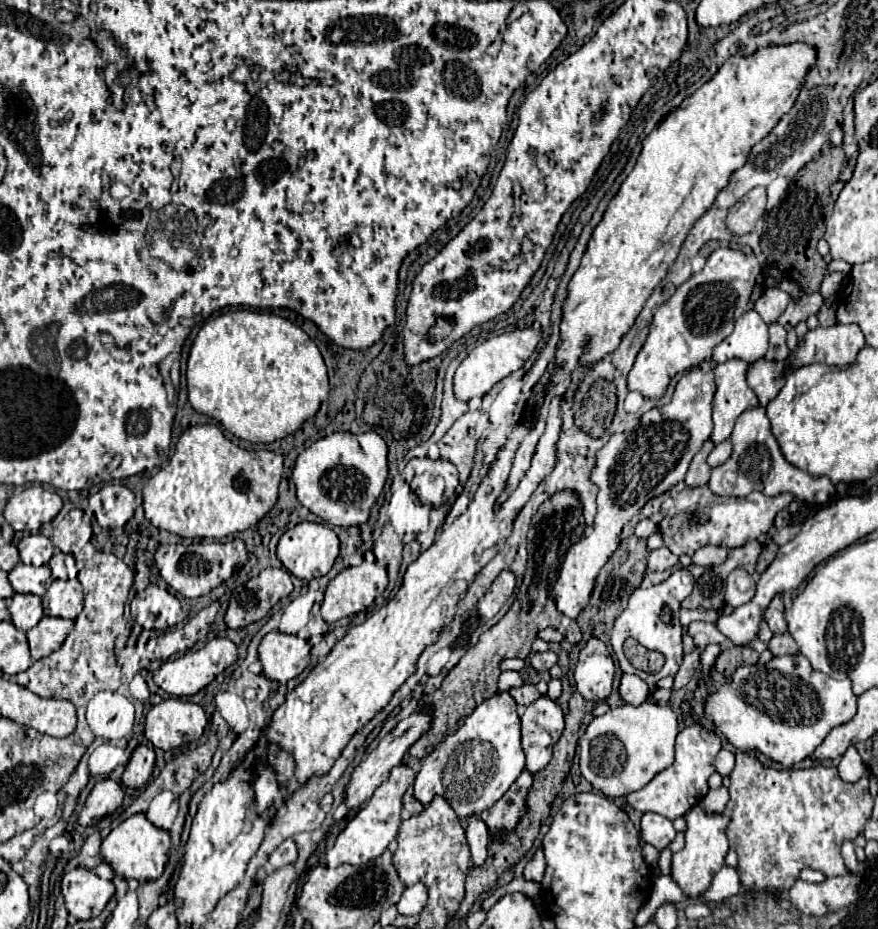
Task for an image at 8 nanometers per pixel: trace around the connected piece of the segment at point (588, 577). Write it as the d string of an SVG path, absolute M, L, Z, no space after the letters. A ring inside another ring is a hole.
M701 368L689 370L675 388L673 400L667 406L653 408L641 416L641 424L633 432L613 434L611 440L597 454L597 466L591 480L599 486L595 524L585 536L573 544L561 564L559 578L553 586L557 610L575 620L579 612L589 604L589 596L601 566L619 548L619 534L625 522L629 522L639 508L653 496L667 492L673 484L685 478L691 458L699 452L701 444L711 436L711 406L715 394L713 374L705 374Z

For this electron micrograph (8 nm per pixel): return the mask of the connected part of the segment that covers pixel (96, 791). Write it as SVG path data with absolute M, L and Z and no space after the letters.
M105 778L95 784L91 790L83 810L79 812L79 824L91 826L95 818L103 818L107 814L113 814L123 802L123 790L117 782Z

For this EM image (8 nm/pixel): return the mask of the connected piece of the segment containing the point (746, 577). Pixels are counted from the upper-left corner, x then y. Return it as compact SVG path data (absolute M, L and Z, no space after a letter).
M733 570L725 583L725 605L734 608L749 602L755 592L755 576L745 570Z

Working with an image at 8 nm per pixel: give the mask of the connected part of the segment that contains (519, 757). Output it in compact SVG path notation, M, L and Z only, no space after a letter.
M497 692L477 706L465 724L455 734L447 736L435 752L421 762L413 794L425 806L439 794L451 804L459 820L465 820L491 808L517 780L523 766L525 754L521 752L521 720L517 704L509 692Z

